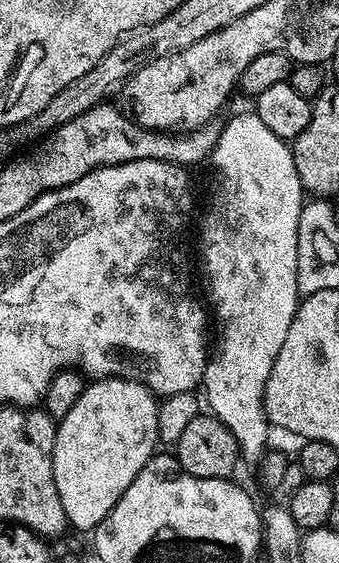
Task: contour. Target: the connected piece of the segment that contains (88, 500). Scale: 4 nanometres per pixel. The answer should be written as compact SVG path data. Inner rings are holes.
M101 377L96 381L90 382L79 397L79 401L75 401L75 405L71 405L71 413L67 413L67 417L63 417L57 423L57 432L55 433L55 449L53 450L53 472L55 473L55 489L59 489L59 502L63 504L63 513L65 514L66 524L70 528L73 527L77 531L85 531L92 533L93 530L103 521L103 517L107 517L107 513L111 513L111 509L119 501L119 497L123 497L123 493L127 489L127 485L131 485L131 481L135 481L135 477L139 473L139 469L143 469L143 465L147 465L147 461L159 447L159 406L158 396L143 383L138 383L136 379L122 379L120 377Z

